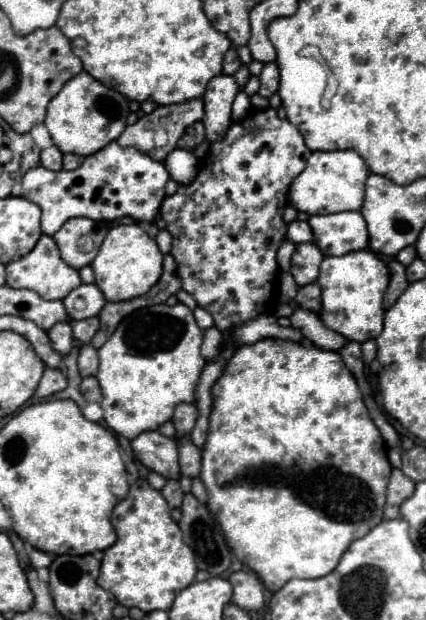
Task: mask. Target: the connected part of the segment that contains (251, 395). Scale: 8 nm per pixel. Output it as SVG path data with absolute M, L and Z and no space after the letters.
M266 338L252 346L238 346L232 358L226 362L220 378L212 386L212 412L210 412L210 426L208 426L208 438L202 448L202 472L200 480L204 482L208 490L208 510L212 516L220 522L220 528L224 530L224 536L234 552L234 556L252 568L264 582L264 586L272 592L280 590L288 580L292 578L322 578L330 574L342 554L348 550L348 546L366 536L370 532L370 520L372 520L372 506L374 504L374 526L382 522L382 510L386 502L386 486L390 478L392 466L388 462L386 446L382 444L382 436L378 428L374 426L368 408L364 406L364 398L358 390L358 384L352 376L352 372L344 366L344 360L338 352L328 352L320 348L306 348L300 342L288 342L288 340L276 340Z

